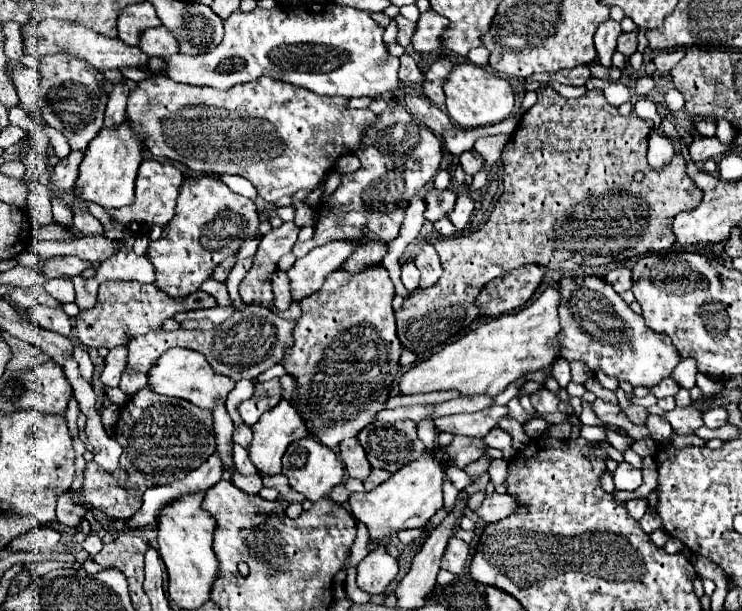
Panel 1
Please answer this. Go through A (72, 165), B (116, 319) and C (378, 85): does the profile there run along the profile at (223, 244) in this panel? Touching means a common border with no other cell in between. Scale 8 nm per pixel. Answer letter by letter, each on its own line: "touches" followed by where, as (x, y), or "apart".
A: apart
B: touches (170, 294)
C: apart

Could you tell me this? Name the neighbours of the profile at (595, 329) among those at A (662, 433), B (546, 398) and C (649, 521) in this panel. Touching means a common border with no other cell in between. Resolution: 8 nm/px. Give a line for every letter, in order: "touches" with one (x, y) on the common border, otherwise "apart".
A: apart
B: apart
C: apart

